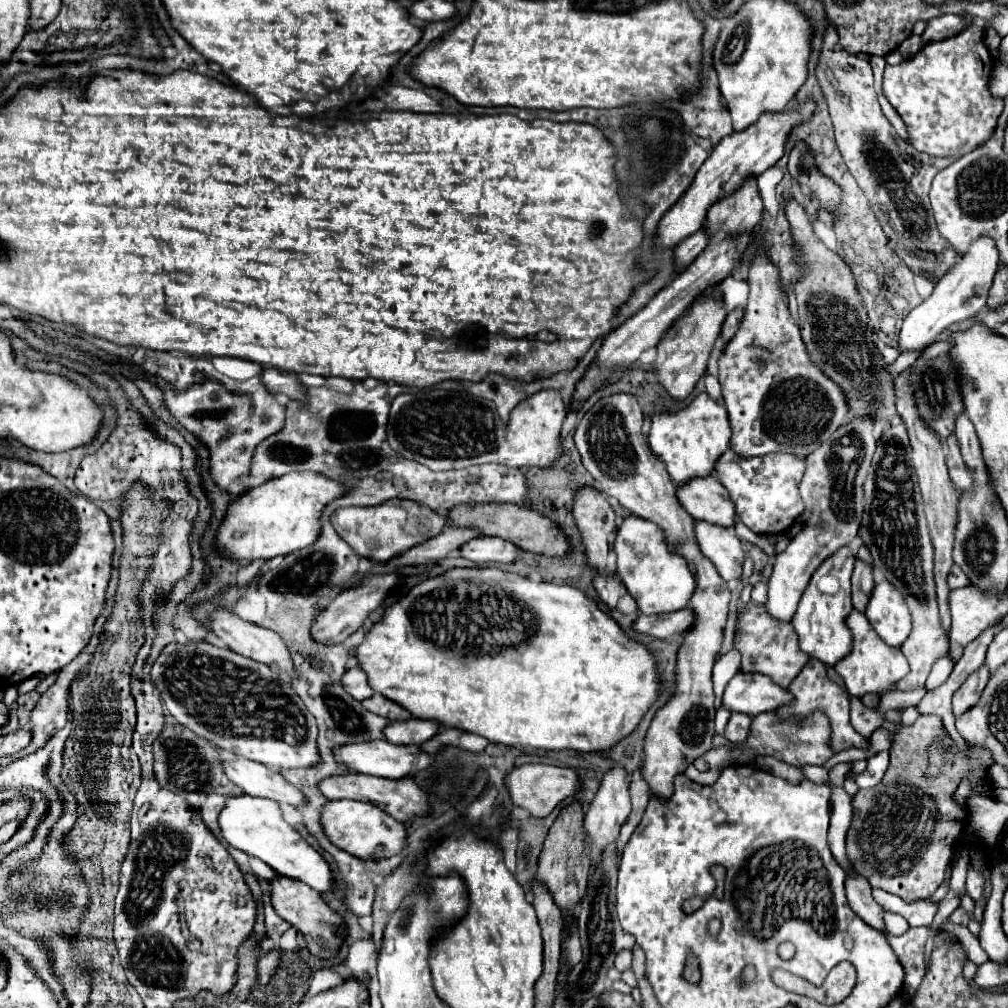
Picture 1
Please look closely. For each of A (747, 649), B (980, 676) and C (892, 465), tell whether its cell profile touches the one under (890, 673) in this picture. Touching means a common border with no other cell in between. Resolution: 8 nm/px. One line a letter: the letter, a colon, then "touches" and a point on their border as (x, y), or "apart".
A: apart
B: apart
C: touches (908, 664)

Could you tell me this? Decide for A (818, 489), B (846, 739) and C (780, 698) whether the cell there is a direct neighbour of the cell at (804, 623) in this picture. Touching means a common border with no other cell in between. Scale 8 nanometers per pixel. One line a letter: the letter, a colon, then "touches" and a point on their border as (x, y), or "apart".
A: touches (812, 575)
B: touches (818, 661)
C: apart

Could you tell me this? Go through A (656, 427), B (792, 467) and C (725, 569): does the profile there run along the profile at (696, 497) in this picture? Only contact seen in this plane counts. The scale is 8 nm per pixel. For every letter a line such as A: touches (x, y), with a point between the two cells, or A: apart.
A: touches (693, 478)
B: touches (727, 493)
C: touches (713, 523)

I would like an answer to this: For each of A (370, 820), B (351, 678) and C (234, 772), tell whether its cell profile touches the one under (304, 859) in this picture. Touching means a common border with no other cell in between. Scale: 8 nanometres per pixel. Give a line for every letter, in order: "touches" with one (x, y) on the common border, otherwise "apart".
A: apart
B: apart
C: touches (260, 796)

